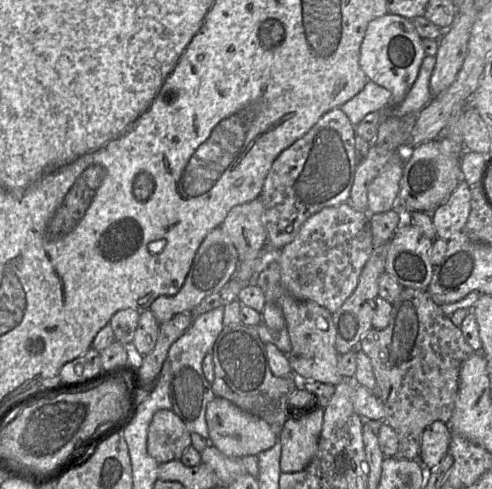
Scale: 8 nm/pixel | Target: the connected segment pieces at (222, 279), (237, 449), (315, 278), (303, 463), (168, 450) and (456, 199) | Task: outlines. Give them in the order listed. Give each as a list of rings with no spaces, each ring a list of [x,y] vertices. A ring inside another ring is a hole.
[[[219,227],[211,230],[199,246],[191,268],[180,291],[173,296],[159,296],[150,305],[158,323],[170,320],[178,313],[192,312],[192,310],[208,295],[221,290],[235,275],[239,267],[238,252],[230,238]]]
[[[215,397],[208,403],[206,423],[210,443],[230,458],[240,459],[244,456],[257,456],[260,452],[273,447],[278,441],[278,435],[274,433],[266,421],[241,410],[225,398]]]
[[[348,201],[337,206],[323,208],[311,215],[301,225],[296,237],[273,257],[279,263],[281,283],[293,297],[314,301],[330,313],[334,313],[357,287],[361,270],[373,248],[369,213],[355,209]]]
[[[315,407],[302,418],[285,421],[279,435],[281,472],[300,472],[311,462],[317,450],[323,415],[324,409]]]
[[[161,409],[153,415],[147,432],[147,453],[158,464],[180,460],[190,445],[190,432],[175,413]]]
[[[462,179],[449,199],[431,212],[437,238],[449,240],[453,234],[463,231],[470,213],[470,201],[471,187]]]

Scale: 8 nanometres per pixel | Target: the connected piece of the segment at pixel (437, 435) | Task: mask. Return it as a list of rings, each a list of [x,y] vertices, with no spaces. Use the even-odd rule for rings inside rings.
[[[434,421],[428,425],[420,443],[420,461],[427,469],[434,469],[448,452],[451,432],[446,423]]]

